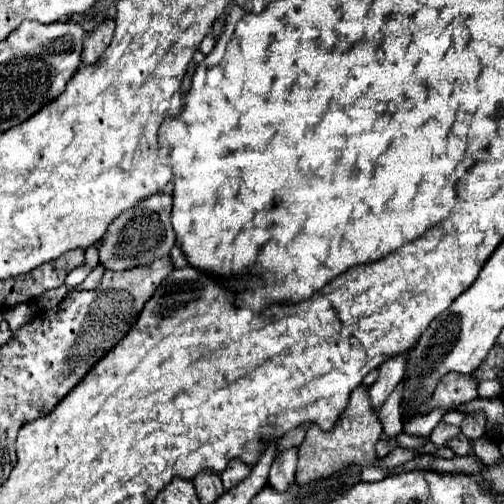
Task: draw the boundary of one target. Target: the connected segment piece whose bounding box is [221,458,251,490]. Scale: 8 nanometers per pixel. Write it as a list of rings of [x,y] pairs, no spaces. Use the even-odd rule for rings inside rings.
[[[237,458],[229,460],[227,468],[221,472],[221,480],[223,480],[225,490],[233,488],[235,482],[241,482],[243,478],[247,478],[247,472],[249,472],[249,470],[251,470],[251,468],[249,468],[245,462],[241,462],[241,460],[237,460]]]

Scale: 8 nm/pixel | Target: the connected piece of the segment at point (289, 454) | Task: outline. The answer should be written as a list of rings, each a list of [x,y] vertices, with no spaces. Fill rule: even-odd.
[[[297,448],[281,450],[269,472],[271,486],[279,492],[287,490],[287,486],[295,480],[295,468],[297,468]]]

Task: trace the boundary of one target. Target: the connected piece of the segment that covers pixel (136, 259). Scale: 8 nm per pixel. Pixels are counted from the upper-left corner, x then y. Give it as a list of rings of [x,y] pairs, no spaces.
[[[155,194],[139,202],[135,208],[123,212],[105,234],[101,246],[101,264],[109,270],[127,270],[143,264],[151,264],[157,258],[169,256],[175,246],[175,230],[171,226],[171,206],[173,200],[167,194]]]

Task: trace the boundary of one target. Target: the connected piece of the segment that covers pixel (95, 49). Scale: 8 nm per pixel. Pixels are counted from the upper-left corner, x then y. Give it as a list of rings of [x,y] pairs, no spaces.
[[[103,20],[93,32],[87,34],[87,40],[83,42],[83,64],[93,64],[101,58],[101,54],[107,50],[111,38],[113,38],[115,22]]]

